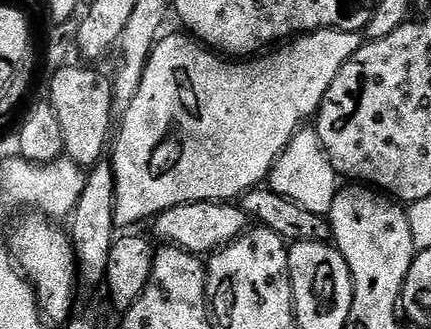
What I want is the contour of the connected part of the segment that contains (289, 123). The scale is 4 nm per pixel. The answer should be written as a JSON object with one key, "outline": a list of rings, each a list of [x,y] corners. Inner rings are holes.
{"outline":[[[311,31],[260,57],[253,57],[248,61],[234,61],[232,58],[222,57],[218,52],[194,41],[188,34],[168,35],[158,39],[157,44],[153,47],[149,64],[143,73],[143,81],[139,85],[139,93],[135,93],[135,101],[131,101],[131,109],[127,109],[127,113],[120,116],[119,130],[116,132],[115,142],[111,147],[117,201],[115,221],[118,228],[121,229],[136,228],[133,226],[143,222],[144,219],[152,221],[175,205],[237,201],[242,195],[252,191],[254,187],[262,186],[268,180],[269,174],[273,172],[273,166],[277,164],[277,158],[281,156],[283,149],[287,149],[287,145],[295,137],[295,133],[316,116],[323,97],[327,93],[327,89],[331,89],[331,81],[335,81],[341,66],[361,48],[363,42],[362,36],[355,31]]]}

